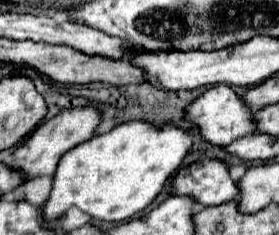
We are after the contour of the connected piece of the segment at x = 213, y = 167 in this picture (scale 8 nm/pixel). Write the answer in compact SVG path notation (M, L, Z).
M201 159L187 167L181 167L173 181L173 195L191 195L201 205L221 205L239 197L237 183L229 175L229 165L221 159Z

